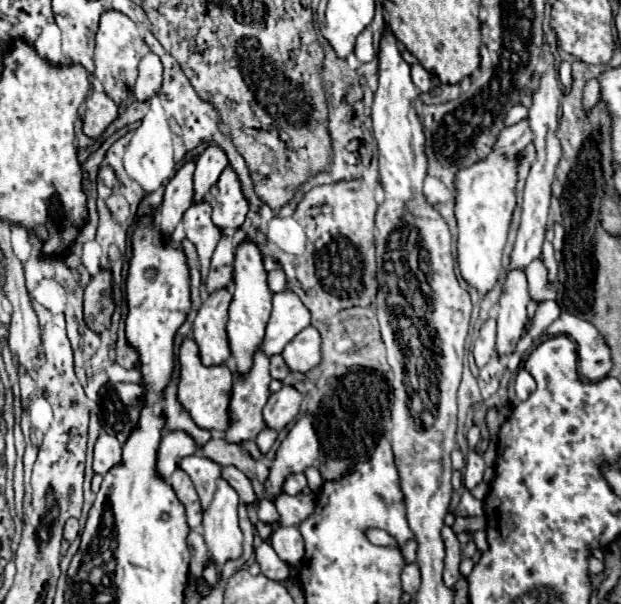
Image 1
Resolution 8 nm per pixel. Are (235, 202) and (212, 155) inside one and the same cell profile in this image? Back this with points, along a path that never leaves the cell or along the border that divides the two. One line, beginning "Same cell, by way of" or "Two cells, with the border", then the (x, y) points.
Two cells, with the border (206, 199), (210, 187), (214, 186), (214, 183), (217, 182), (219, 176), (221, 176), (221, 172), (228, 165), (230, 165)

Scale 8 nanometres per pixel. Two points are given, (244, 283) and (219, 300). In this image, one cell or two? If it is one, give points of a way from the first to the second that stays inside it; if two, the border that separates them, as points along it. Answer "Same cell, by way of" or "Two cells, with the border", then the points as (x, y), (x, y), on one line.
Two cells, with the border (231, 290), (232, 300), (228, 309), (228, 324), (226, 327), (229, 346), (232, 354), (231, 360)

